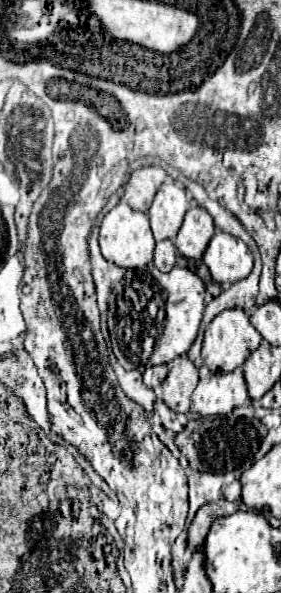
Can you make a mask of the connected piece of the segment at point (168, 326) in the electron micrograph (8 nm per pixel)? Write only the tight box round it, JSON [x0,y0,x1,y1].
[107,265,205,371]

